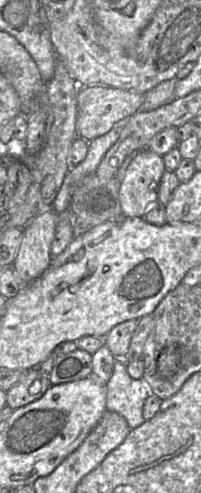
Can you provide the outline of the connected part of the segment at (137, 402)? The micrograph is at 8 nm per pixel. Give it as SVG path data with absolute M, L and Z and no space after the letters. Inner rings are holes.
M123 359L116 360L106 393L106 409L123 416L131 430L145 422L143 407L151 392L143 378L130 377Z

